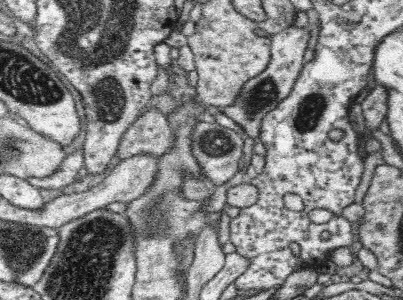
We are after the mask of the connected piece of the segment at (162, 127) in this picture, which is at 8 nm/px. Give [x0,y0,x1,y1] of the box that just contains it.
[120,110,173,158]

